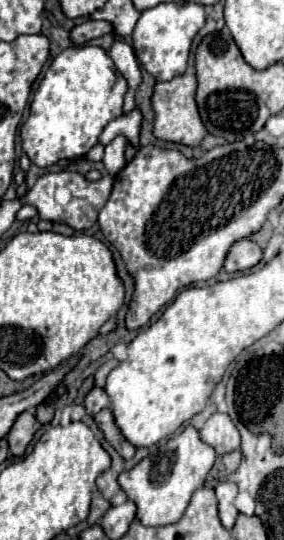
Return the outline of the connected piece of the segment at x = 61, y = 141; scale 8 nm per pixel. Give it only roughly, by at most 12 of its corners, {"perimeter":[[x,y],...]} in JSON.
{"perimeter":[[103,48],[63,50],[21,126],[39,168],[87,154],[123,114]]}

